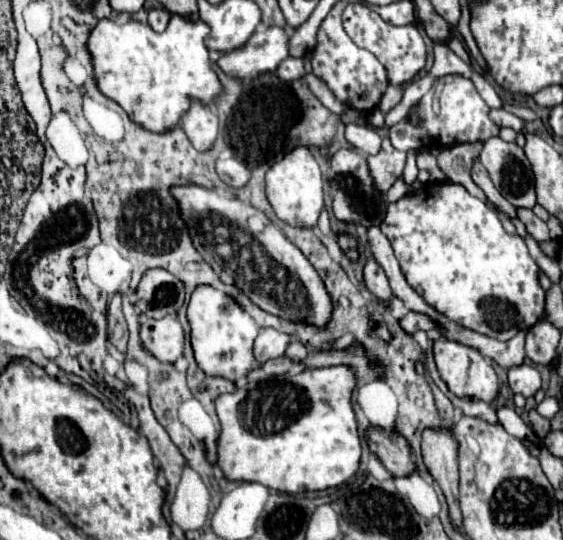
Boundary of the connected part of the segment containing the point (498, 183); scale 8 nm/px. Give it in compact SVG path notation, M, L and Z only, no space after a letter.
M492 137L480 153L494 187L516 207L532 209L536 205L534 175L524 151L516 143Z

